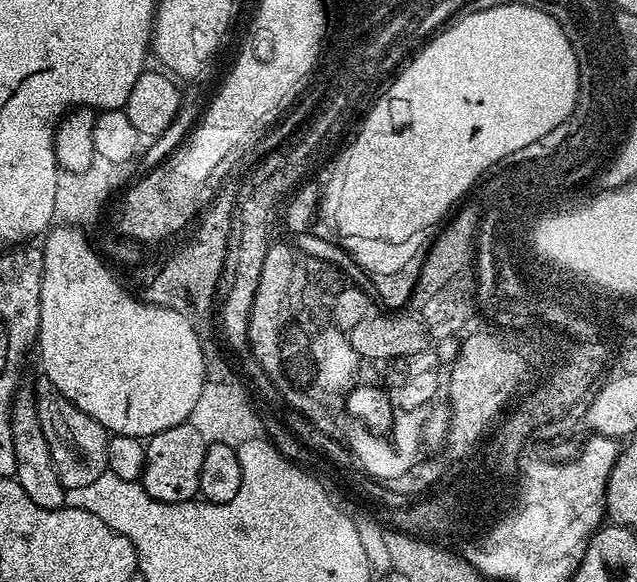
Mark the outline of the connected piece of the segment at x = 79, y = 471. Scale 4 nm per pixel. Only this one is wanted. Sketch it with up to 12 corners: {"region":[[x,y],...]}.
{"region":[[58,392],[37,415],[65,489],[108,471],[106,427]]}

